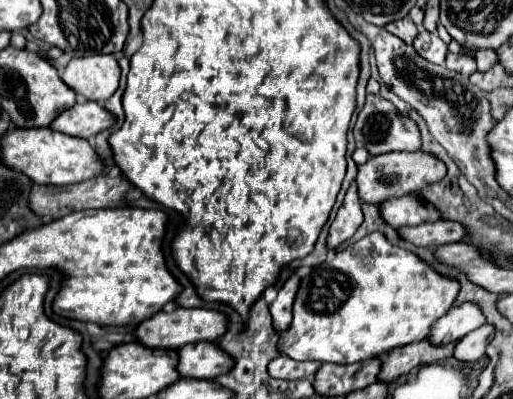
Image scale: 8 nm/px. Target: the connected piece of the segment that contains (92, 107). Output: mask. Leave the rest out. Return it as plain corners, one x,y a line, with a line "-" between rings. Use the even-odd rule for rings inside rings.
84,102
62,110
56,116
56,120
50,124
50,128
64,132
68,136
90,138
90,136
96,136
100,130
110,128
112,124
114,124
114,118
110,112
100,108
96,102

